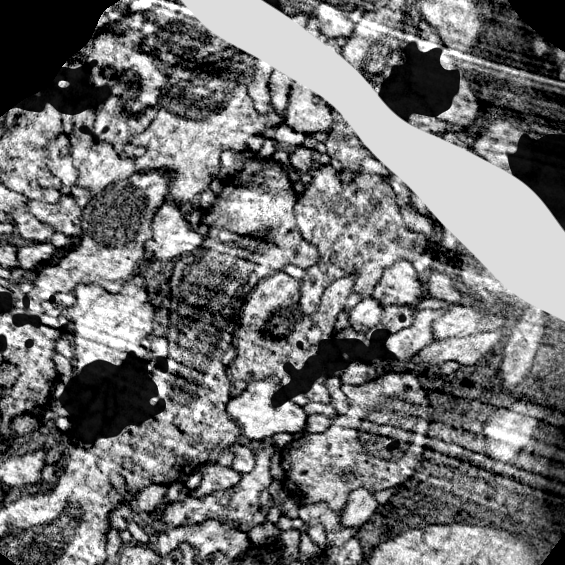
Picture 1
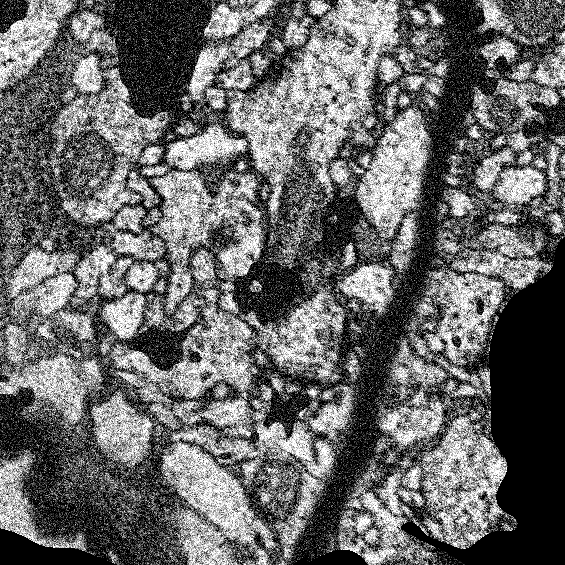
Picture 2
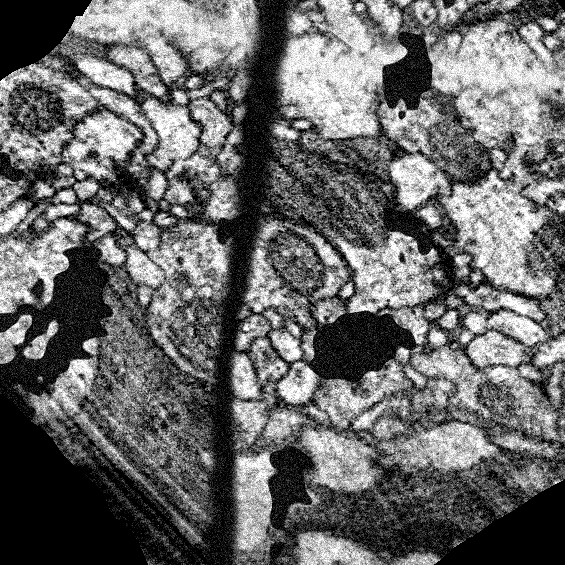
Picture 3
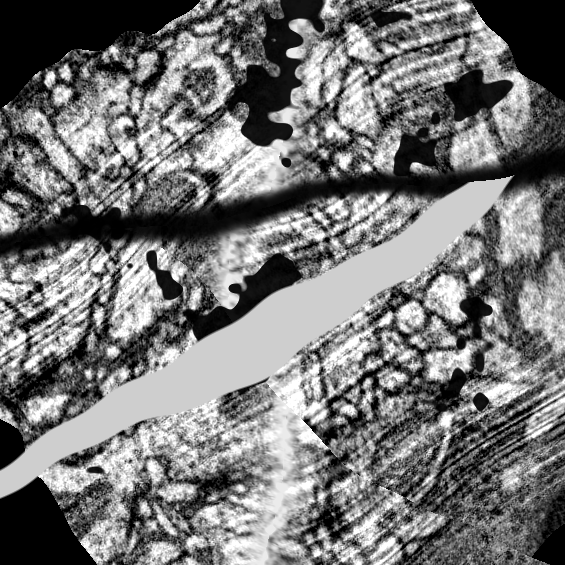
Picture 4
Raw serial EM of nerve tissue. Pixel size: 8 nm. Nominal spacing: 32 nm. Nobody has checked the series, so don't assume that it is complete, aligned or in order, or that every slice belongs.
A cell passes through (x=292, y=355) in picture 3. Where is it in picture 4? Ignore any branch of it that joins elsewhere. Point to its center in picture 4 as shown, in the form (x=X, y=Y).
(x=412, y=315)

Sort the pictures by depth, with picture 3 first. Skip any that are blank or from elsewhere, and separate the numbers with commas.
3, 4, 1, 2

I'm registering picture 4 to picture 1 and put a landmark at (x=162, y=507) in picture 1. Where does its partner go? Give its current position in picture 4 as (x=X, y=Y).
(x=198, y=502)

